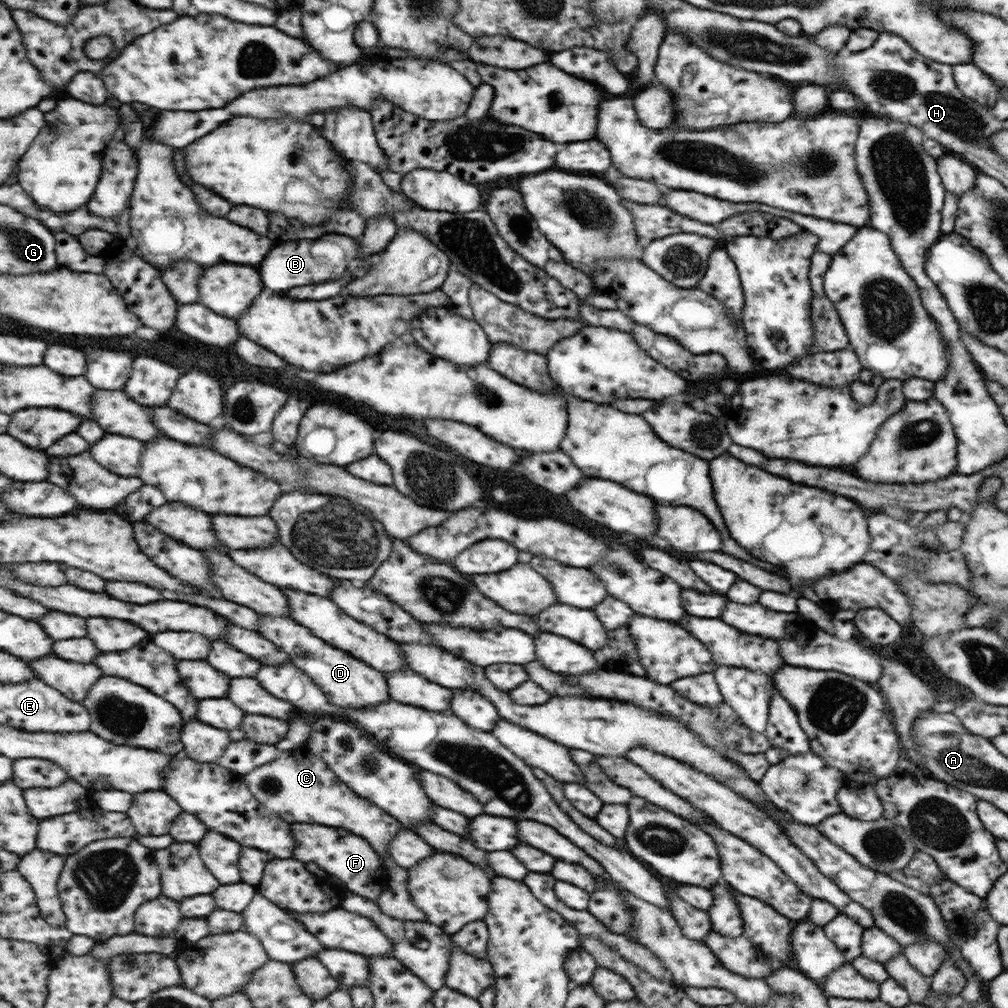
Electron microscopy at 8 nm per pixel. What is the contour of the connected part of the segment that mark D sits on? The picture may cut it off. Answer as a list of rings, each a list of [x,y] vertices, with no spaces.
[[[262,616],[262,634],[268,639],[272,639],[282,650],[286,650],[296,666],[300,666],[306,674],[316,678],[320,682],[322,690],[328,694],[330,702],[336,704],[344,710],[362,710],[370,706],[378,706],[382,702],[391,700],[391,694],[388,693],[388,682],[383,671],[376,670],[375,667],[368,666],[368,663],[356,658],[352,653],[346,650],[340,650],[331,643],[326,642],[316,633],[302,624],[298,624],[294,618],[284,618],[284,616]]]

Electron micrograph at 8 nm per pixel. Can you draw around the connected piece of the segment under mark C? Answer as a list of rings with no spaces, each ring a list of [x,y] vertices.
[[[306,743],[292,751],[285,751],[274,763],[260,766],[244,778],[264,806],[272,808],[278,814],[284,814],[284,818],[288,818],[290,822],[318,822],[336,828],[346,826],[356,836],[368,841],[381,859],[390,857],[388,844],[390,840],[394,840],[398,830],[403,829],[401,822],[388,812],[384,812],[370,800],[357,796],[324,761],[323,756],[313,753]]]

